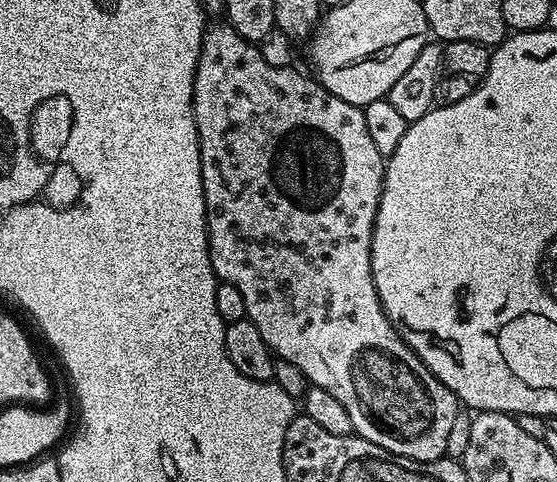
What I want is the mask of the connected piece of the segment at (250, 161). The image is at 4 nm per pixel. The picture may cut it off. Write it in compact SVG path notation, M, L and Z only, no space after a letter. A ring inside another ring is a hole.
M220 21L212 27L210 24L203 32L203 44L195 70L193 105L199 134L203 196L207 210L207 247L211 251L211 264L216 276L241 292L247 318L253 321L253 325L257 325L272 355L297 365L297 369L301 369L310 386L325 389L325 393L337 397L337 401L345 405L345 410L349 412L349 421L353 421L355 426L354 434L365 441L373 441L373 445L381 445L381 449L389 453L409 457L413 461L432 463L435 459L444 458L449 429L452 428L453 419L461 412L461 404L444 383L433 377L433 373L419 360L417 353L413 353L413 349L409 349L406 341L395 331L389 317L383 312L377 289L373 285L371 242L383 192L385 157L377 153L373 140L369 138L363 108L349 105L349 101L341 101L341 97L333 97L333 93L324 89L319 80L310 74L302 75L291 67L278 67L277 64L270 63L259 50L256 44L245 41L241 33L234 31L230 23Z

